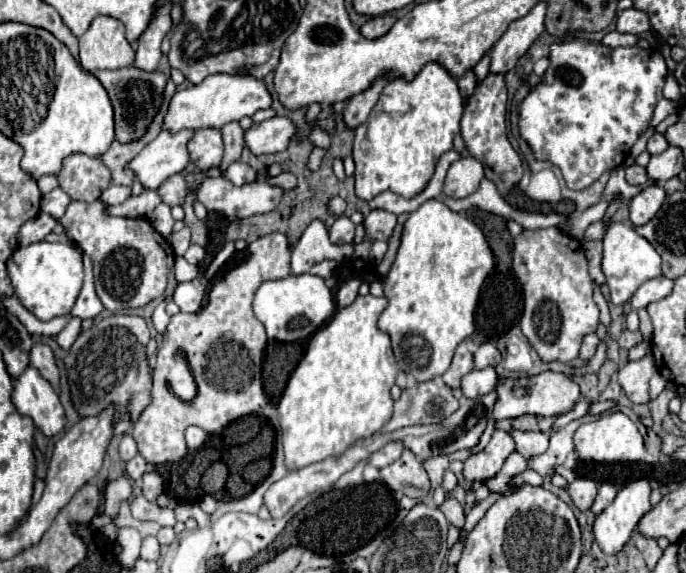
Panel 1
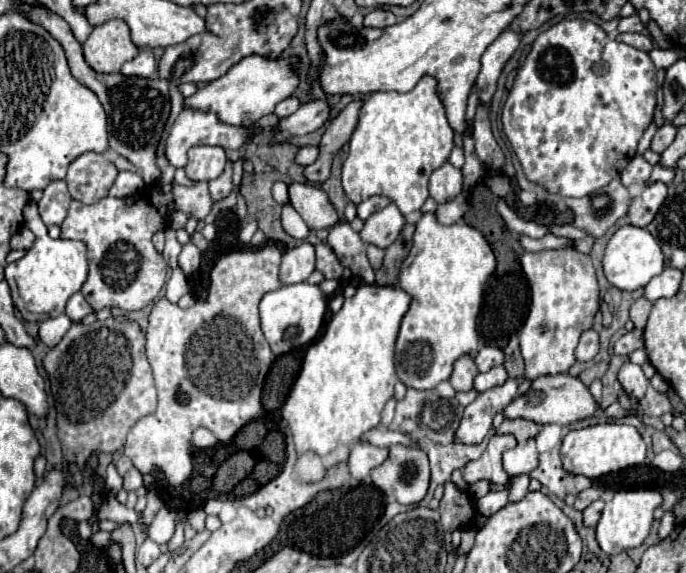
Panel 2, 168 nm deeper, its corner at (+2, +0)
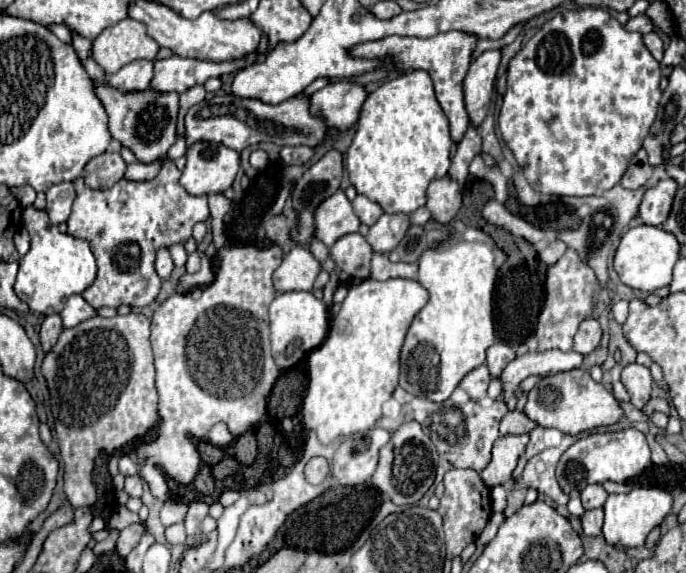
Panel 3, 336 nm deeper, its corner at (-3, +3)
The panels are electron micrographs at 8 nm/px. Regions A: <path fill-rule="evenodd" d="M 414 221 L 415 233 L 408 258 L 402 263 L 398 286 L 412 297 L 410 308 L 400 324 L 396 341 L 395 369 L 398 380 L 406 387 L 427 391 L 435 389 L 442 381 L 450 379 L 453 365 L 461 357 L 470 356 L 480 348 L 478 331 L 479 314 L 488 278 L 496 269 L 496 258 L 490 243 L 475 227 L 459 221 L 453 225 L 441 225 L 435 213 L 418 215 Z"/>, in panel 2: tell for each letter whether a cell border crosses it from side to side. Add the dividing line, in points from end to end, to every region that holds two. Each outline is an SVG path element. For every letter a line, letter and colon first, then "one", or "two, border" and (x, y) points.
A: one

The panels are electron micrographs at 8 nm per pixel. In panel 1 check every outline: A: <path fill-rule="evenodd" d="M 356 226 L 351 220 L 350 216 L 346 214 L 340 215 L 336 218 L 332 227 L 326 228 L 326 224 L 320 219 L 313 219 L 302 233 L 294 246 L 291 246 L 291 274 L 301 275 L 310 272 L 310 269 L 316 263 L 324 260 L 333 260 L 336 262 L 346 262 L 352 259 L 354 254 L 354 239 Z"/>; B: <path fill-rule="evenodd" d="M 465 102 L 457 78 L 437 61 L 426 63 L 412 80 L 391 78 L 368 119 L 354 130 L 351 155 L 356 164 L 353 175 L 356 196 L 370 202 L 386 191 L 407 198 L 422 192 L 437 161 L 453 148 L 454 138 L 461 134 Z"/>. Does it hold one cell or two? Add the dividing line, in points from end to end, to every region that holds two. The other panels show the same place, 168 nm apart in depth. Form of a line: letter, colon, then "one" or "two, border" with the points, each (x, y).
A: two, border (329, 228), (328, 237), (334, 243), (349, 242), (351, 244)
B: one

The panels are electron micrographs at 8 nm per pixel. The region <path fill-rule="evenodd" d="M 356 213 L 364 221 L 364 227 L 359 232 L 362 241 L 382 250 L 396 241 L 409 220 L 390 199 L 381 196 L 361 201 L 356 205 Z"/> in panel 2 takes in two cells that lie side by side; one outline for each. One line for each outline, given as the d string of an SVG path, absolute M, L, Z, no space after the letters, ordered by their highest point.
M373 196L369 199L365 199L364 201L361 201L359 205L356 205L357 217L364 221L365 219L368 219L370 215L373 215L373 212L384 209L384 207L388 206L390 203L390 199L381 196Z
M391 202L364 220L364 227L359 235L364 243L386 250L400 236L408 220L409 218L402 214L398 206Z

